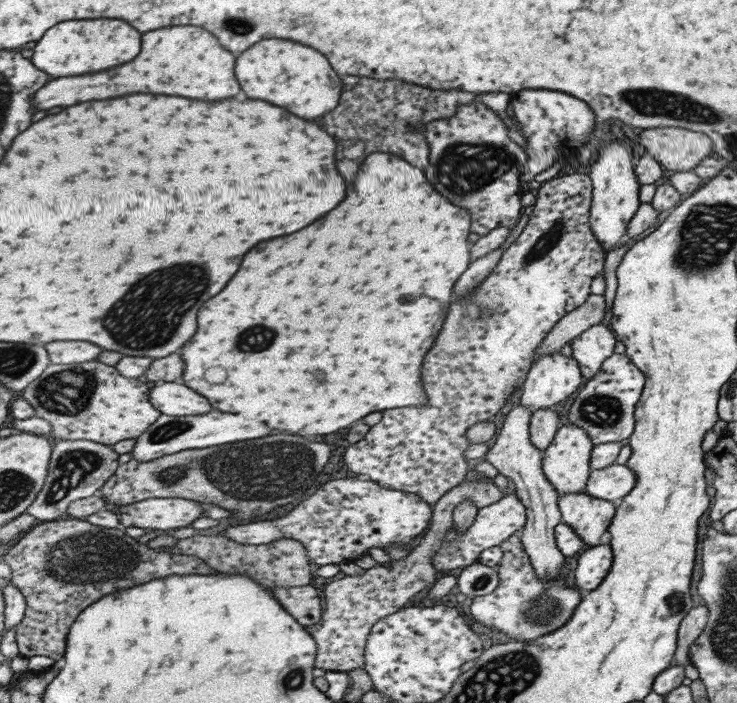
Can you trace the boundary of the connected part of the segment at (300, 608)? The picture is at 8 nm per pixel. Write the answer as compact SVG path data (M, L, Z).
M313 584L302 587L273 587L266 589L300 623L308 627L316 624L321 617L322 606L318 590Z

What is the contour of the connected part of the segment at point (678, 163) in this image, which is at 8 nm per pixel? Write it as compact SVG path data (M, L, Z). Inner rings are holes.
M676 127L643 129L640 135L642 146L664 168L675 172L692 171L706 157L713 156L713 140L706 134Z

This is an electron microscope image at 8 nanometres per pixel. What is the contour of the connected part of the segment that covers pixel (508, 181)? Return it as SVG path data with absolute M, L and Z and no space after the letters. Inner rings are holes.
M476 102L460 105L450 118L433 120L426 124L425 137L428 141L430 164L424 170L426 178L434 184L436 192L448 198L452 204L470 210L472 214L472 232L484 236L495 228L513 228L525 213L522 208L522 176L521 168L527 161L526 151L514 143L508 135L507 123L494 110Z

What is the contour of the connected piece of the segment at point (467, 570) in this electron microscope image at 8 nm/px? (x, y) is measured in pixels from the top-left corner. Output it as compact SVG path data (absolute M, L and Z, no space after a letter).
M475 563L456 572L458 590L466 596L480 597L491 594L499 584L495 567Z

